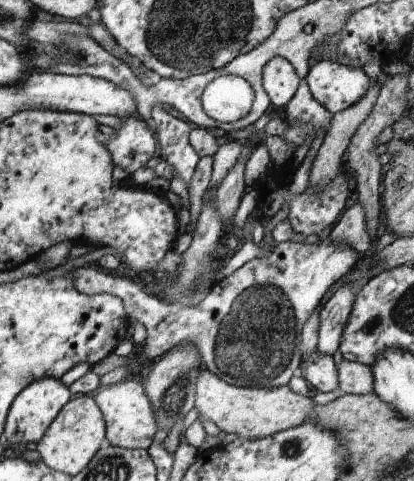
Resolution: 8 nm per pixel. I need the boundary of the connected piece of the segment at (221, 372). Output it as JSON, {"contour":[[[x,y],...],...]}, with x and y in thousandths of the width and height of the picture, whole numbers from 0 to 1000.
{"contour":[[[797,491],[771,495],[761,505],[688,501],[669,505],[652,532],[601,541],[589,553],[572,559],[539,586],[517,588],[510,605],[476,636],[459,638],[425,628],[406,634],[374,617],[362,617],[324,584],[297,576],[280,576],[261,568],[237,565],[227,557],[208,553],[174,563],[179,570],[179,599],[208,613],[237,613],[266,609],[295,620],[302,632],[302,651],[314,657],[316,669],[345,674],[355,686],[353,709],[336,721],[333,738],[348,736],[348,744],[379,748],[391,736],[411,730],[411,723],[464,711],[478,719],[493,763],[534,784],[558,800],[604,807],[686,807],[722,782],[734,740],[729,723],[729,690],[737,690],[737,674],[744,669],[758,640],[773,636],[773,624],[807,586],[821,586],[831,570],[850,561],[860,549],[860,520],[841,516],[836,507],[812,507]]]}

